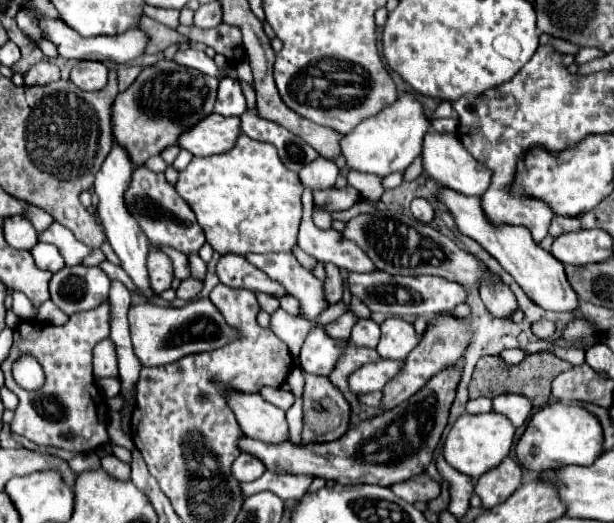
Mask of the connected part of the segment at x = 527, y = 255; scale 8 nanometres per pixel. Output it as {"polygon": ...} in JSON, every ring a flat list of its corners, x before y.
{"polygon":[[440,187,436,193,436,199,448,209,448,213,454,217,456,227,460,233,468,235,470,239,478,241,492,257,498,259,498,263,516,279,516,283,536,301,542,309,548,311,572,311,578,305,578,295,572,291,564,265,546,249,542,249,534,239,532,233,522,225,512,223,492,223,488,215,482,209,480,197,468,197,454,189]]}

